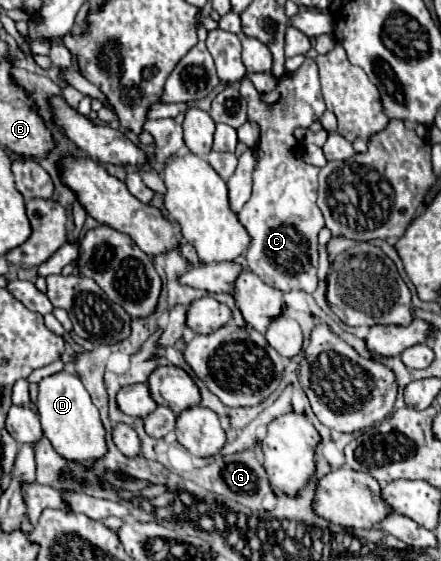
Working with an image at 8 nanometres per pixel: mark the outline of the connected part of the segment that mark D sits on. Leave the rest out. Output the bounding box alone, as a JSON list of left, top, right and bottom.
[38,371,106,465]

